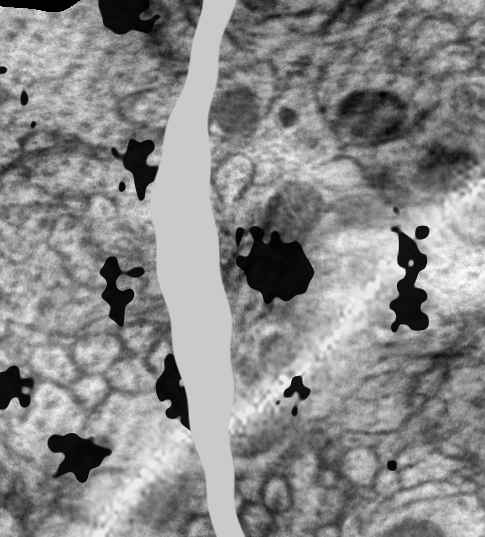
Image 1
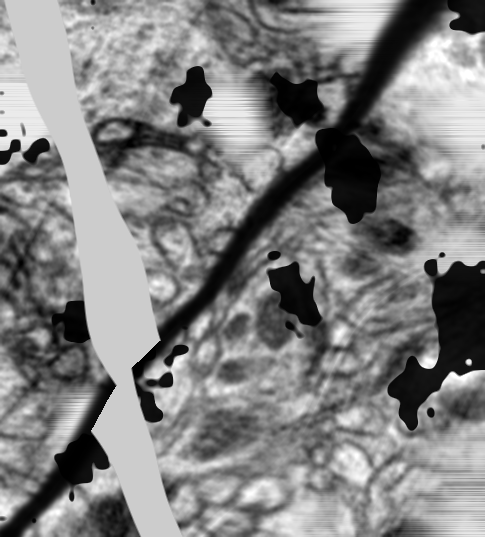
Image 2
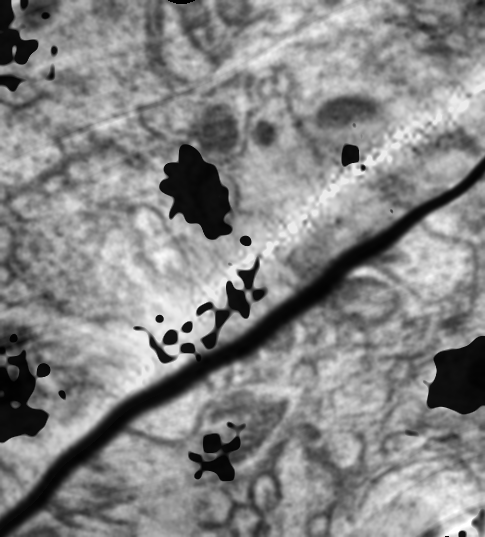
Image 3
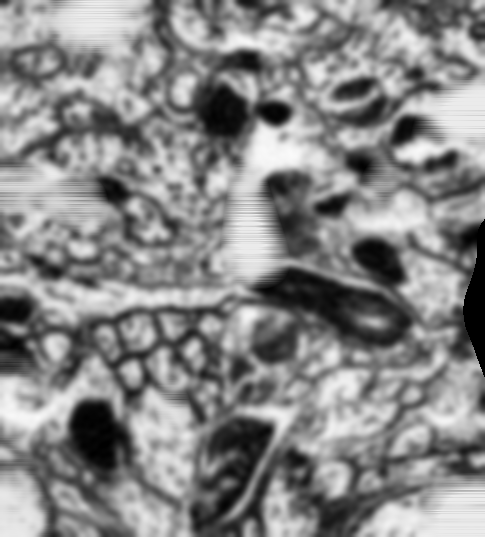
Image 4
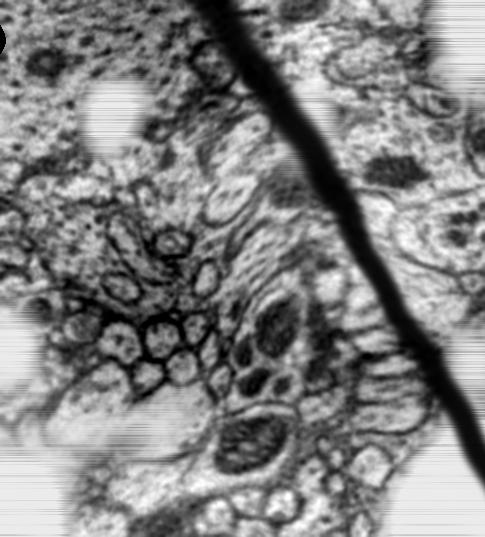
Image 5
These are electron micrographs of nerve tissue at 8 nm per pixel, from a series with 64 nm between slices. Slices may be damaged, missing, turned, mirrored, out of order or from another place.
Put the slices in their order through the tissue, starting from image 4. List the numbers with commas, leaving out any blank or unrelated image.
4, 3, 1, 5, 2

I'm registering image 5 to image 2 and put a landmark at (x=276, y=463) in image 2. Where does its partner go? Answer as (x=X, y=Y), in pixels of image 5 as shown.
(x=294, y=472)

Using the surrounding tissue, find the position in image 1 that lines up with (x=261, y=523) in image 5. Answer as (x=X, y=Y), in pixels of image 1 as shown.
(x=264, y=508)

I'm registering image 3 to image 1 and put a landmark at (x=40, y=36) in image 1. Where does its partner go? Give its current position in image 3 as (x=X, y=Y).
(x=63, y=28)

